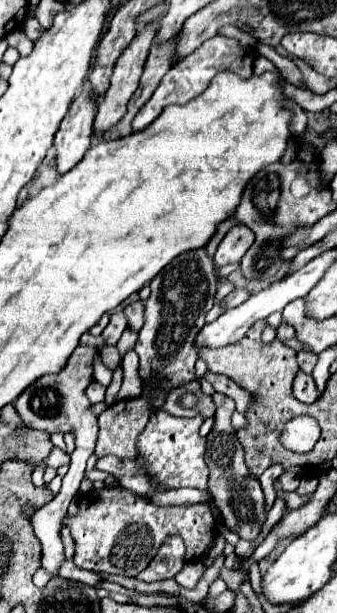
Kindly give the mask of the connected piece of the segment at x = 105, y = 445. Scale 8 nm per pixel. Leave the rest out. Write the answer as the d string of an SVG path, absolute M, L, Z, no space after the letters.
M146 397L116 401L98 417L100 435L96 455L104 457L112 453L118 459L136 459L136 439L146 427L150 415L152 411Z

